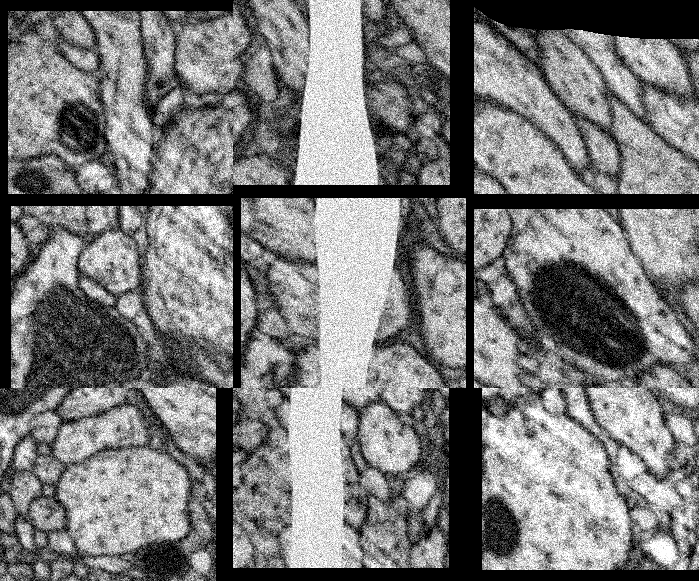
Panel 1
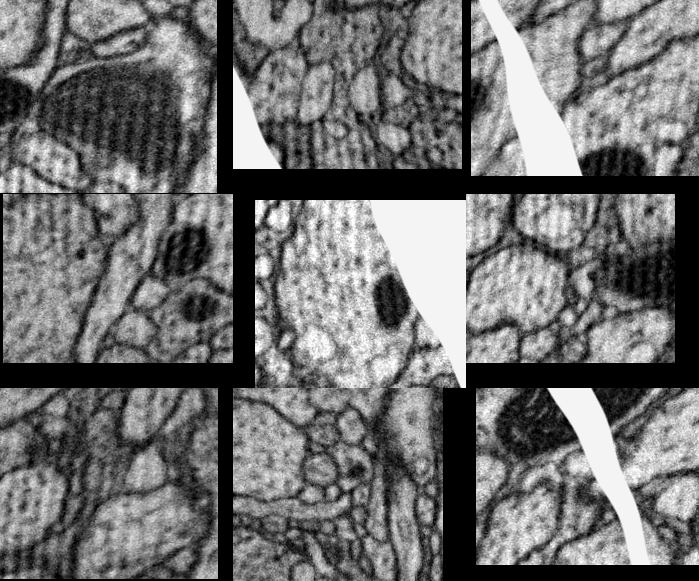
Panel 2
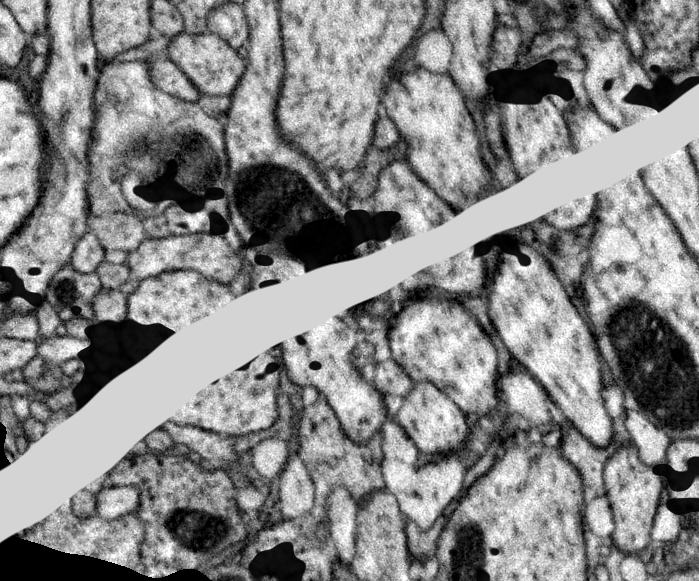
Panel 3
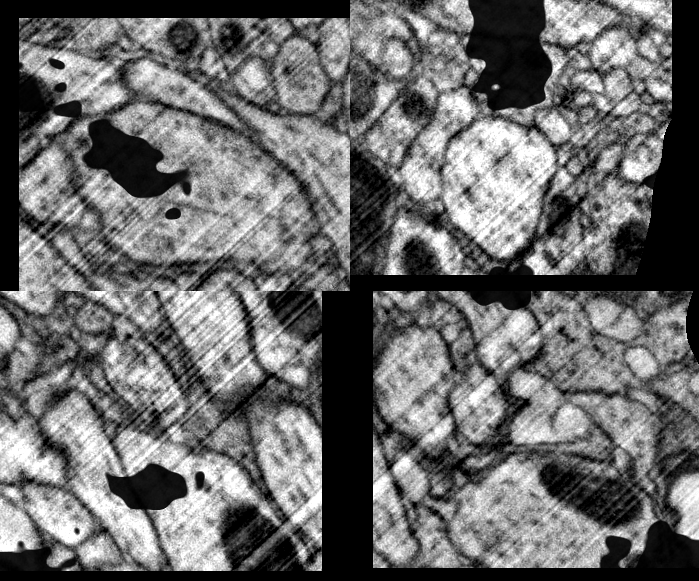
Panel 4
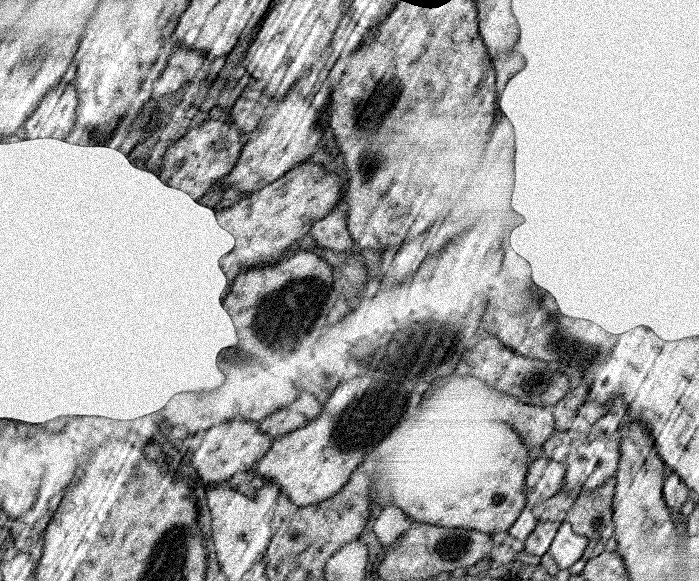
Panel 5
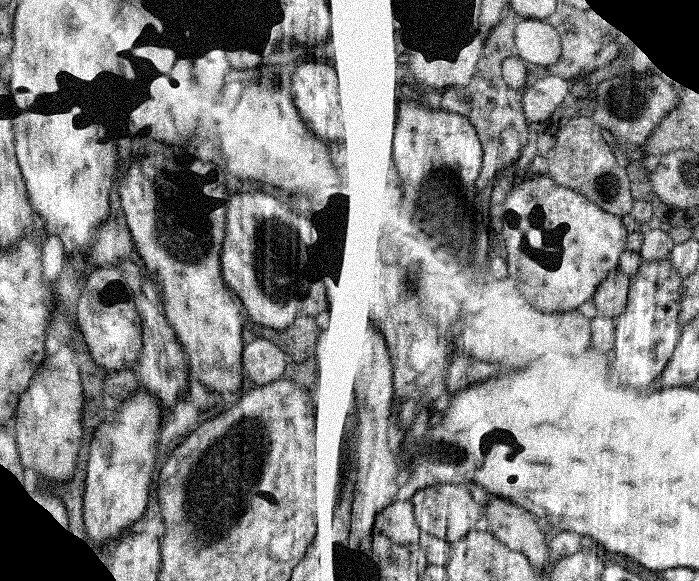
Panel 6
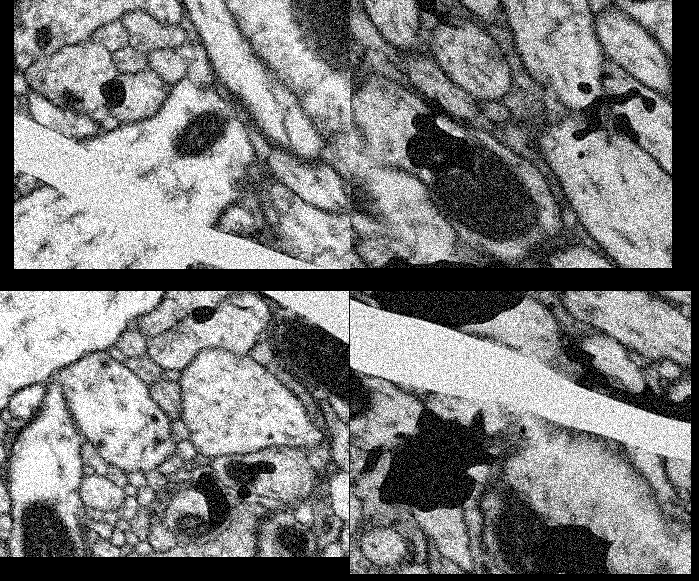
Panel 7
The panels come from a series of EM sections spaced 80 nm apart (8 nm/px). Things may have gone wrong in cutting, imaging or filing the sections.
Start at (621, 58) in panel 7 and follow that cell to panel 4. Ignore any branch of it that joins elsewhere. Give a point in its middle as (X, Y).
(62, 515)

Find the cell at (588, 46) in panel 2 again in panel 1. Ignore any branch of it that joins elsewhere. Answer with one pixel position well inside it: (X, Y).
(602, 154)

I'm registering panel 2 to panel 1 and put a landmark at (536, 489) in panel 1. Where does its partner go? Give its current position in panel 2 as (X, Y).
(366, 248)

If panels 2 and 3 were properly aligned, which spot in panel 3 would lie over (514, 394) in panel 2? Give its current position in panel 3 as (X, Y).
(689, 355)

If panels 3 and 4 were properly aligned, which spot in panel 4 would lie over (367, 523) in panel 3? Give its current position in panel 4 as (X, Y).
(593, 379)

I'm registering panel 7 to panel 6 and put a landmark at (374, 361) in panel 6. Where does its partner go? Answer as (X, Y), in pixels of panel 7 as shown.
(294, 166)

